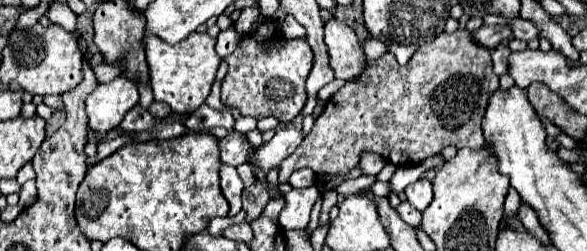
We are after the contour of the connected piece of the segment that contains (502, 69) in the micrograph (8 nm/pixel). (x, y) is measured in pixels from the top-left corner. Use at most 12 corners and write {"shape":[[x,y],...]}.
{"shape":[[508,46],[492,50],[494,72],[508,74]]}

